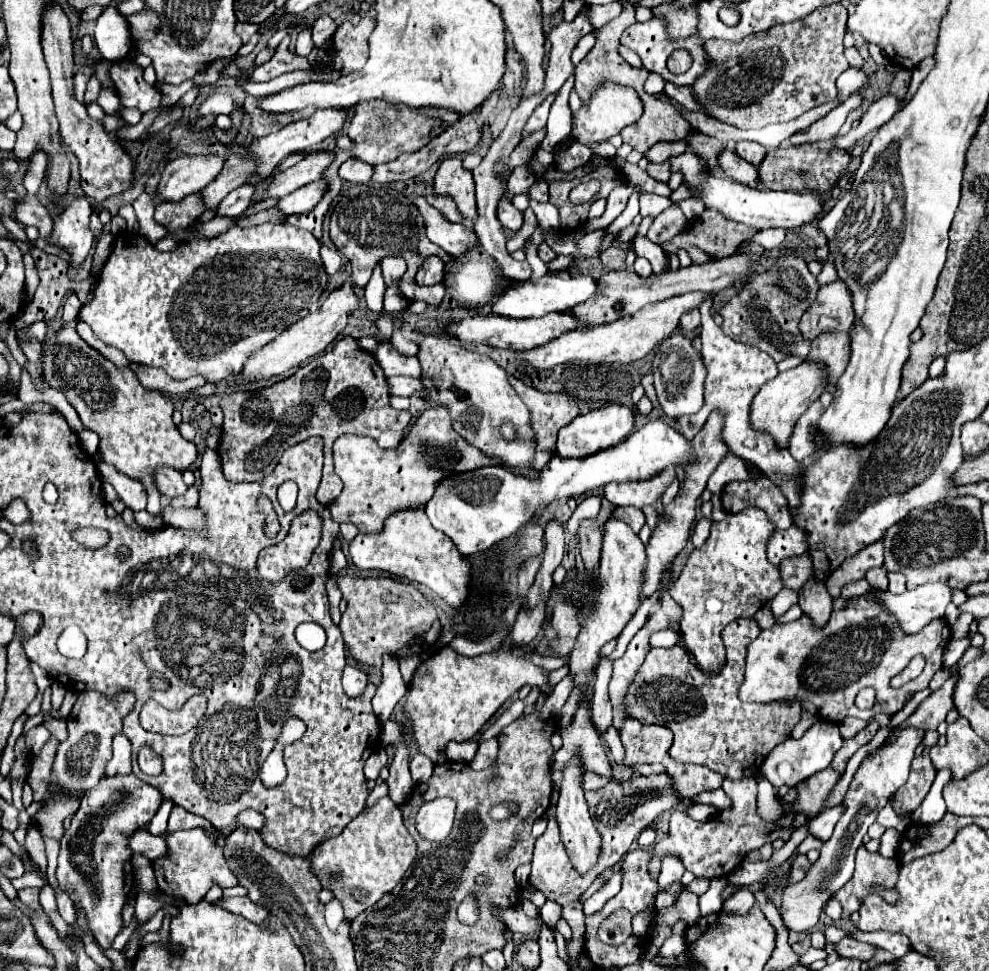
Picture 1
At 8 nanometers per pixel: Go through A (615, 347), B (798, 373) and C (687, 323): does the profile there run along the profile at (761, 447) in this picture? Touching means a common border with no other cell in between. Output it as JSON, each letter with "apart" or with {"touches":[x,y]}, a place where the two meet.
{"A":{"touches":[703,302]},"B":{"touches":[750,417]},"C":{"touches":[700,321]}}

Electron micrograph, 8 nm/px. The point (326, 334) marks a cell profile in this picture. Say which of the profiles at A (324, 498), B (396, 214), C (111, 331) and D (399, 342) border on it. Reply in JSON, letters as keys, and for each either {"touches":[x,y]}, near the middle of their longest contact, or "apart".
{"A":{"touches":[312,357]},"B":{"touches":[352,281]},"C":{"touches":[270,341]},"D":"apart"}

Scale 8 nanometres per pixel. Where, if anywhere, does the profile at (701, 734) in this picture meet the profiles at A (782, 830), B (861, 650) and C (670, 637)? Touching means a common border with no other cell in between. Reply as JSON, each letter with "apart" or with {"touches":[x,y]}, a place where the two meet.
{"A":{"touches":[739,779]},"B":{"touches":[743,680]},"C":{"touches":[664,648]}}

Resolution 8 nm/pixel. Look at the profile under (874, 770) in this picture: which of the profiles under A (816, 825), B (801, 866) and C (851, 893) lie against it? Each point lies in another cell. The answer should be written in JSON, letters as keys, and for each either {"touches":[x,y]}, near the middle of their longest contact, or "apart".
{"A":{"touches":[837,820]},"B":{"touches":[804,875]},"C":{"touches":[852,873]}}

